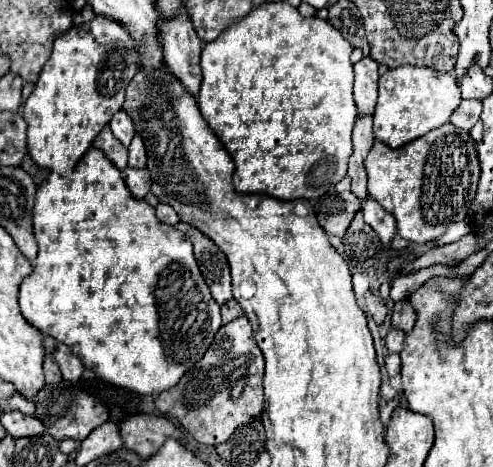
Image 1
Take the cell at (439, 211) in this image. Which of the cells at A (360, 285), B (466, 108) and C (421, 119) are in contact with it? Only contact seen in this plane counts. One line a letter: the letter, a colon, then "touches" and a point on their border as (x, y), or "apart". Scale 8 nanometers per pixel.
A: apart
B: touches (458, 126)
C: touches (411, 140)

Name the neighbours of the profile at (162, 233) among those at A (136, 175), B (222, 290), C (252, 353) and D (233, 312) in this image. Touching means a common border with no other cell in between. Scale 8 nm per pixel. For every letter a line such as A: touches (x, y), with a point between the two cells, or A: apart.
A: touches (128, 188)
B: touches (198, 264)
C: touches (192, 367)
D: touches (220, 314)

